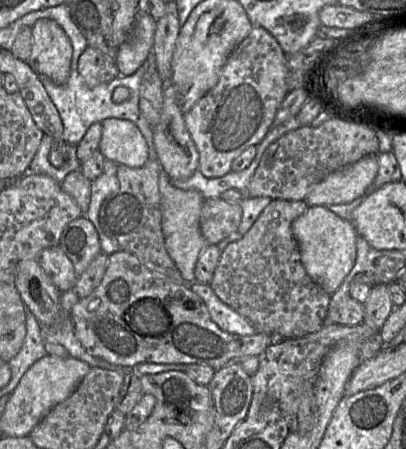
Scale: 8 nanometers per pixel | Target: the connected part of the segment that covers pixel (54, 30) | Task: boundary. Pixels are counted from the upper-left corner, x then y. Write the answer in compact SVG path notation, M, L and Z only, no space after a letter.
M43 18L32 26L32 48L27 64L38 75L49 77L56 85L63 85L70 75L73 48L62 27L54 20Z

